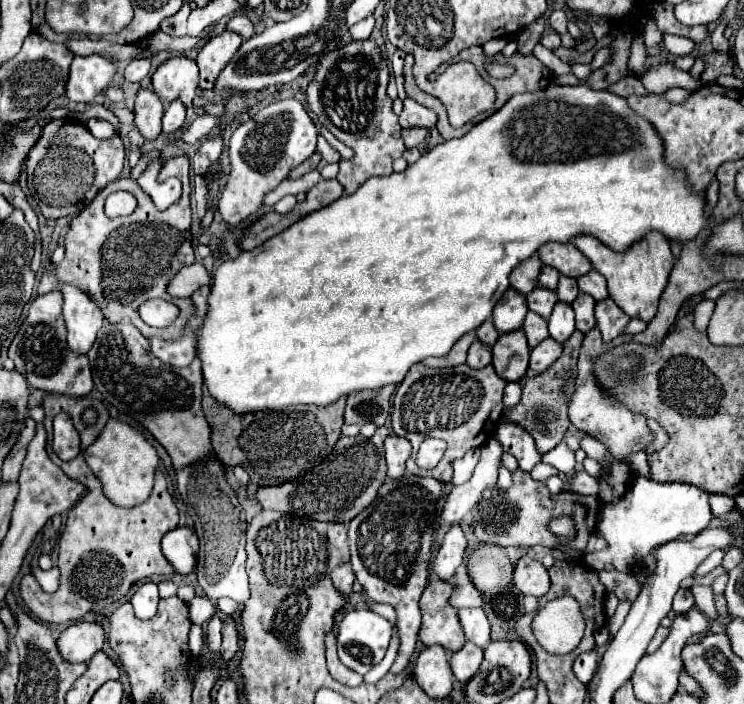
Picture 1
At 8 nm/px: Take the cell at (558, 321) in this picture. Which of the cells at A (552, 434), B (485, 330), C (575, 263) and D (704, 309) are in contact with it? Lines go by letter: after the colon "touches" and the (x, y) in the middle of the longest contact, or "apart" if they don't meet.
A: touches (568, 337)
B: apart
C: apart
D: apart

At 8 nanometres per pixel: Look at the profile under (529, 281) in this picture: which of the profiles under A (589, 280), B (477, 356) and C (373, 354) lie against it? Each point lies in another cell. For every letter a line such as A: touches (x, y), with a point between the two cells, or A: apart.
A: apart
B: apart
C: touches (518, 264)

